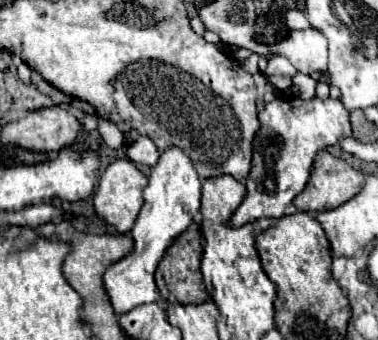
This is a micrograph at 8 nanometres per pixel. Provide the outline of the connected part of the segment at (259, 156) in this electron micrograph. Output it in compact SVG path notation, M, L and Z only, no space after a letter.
M277 98L273 102L269 102L263 112L259 112L259 122L261 128L253 140L253 162L251 162L251 172L247 176L245 188L247 194L243 198L243 202L239 204L239 208L233 212L233 216L229 218L229 226L243 226L247 222L259 220L261 216L267 218L281 218L285 214L287 204L291 204L291 200L305 188L307 180L309 180L309 170L313 164L313 158L319 150L337 144L337 140L341 136L351 136L351 124L349 124L349 112L343 108L343 104L339 100L301 100L301 98L293 98L293 100L283 100Z

